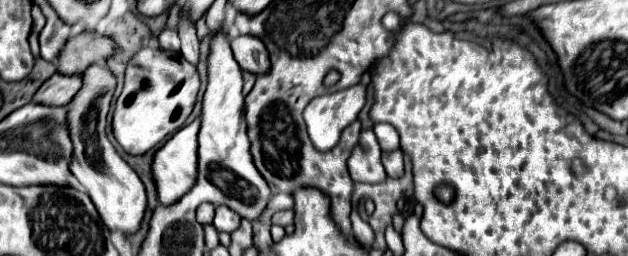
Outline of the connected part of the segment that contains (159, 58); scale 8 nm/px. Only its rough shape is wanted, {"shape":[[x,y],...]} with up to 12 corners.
{"shape":[[140,49],[112,133],[142,155],[194,109],[200,77],[180,53]]}

